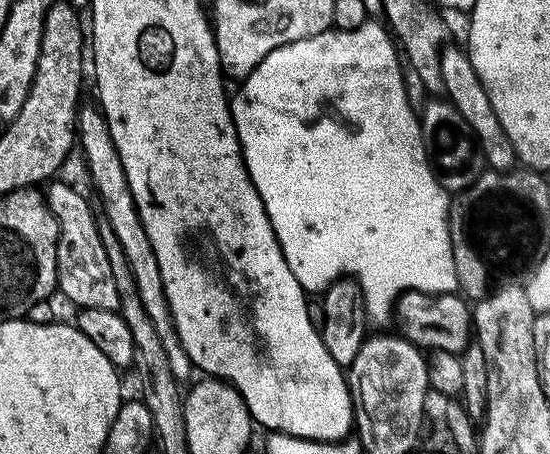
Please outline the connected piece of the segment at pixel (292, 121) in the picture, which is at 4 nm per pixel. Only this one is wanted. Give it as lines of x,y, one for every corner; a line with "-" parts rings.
367,20
356,29
331,28
316,36
308,36
308,40
284,44
270,52
239,85
242,87
239,88
238,95
229,99
230,115
234,121
238,143
242,146
242,159
246,171
256,192
260,192
260,200
264,200
268,220
276,232
276,240
284,252
284,260
288,260
288,268
292,268
292,276
300,280
303,290
314,296
321,295
338,279
349,276
358,282
362,289
367,315
378,322
386,322
390,316
392,318
392,311
398,299
407,291
439,295
453,294
458,290
456,264
450,239
452,198
434,175
431,155
422,141
422,124
416,113
416,106
414,110
413,104
410,103
410,94
406,91
406,78
402,75
404,62
400,57
399,47
390,46
390,42
392,43
391,33
381,21
378,23
378,20

